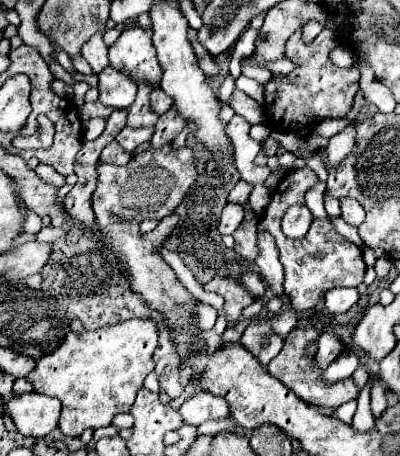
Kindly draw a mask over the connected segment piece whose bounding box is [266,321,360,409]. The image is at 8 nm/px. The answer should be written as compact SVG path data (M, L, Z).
M308 321L308 323L300 323L298 327L294 327L288 333L282 351L278 353L278 357L274 357L270 361L270 365L266 369L268 369L270 375L274 375L276 379L280 379L290 391L294 391L304 403L314 405L314 407L336 409L342 403L348 403L348 401L356 399L358 393L360 393L360 389L356 387L356 383L354 383L352 377L346 377L342 381L336 381L336 383L328 385L322 379L322 371L318 367L314 367L314 353L308 351L308 345L318 341L318 337L324 333L324 327L326 327L326 323L322 323L322 321Z

